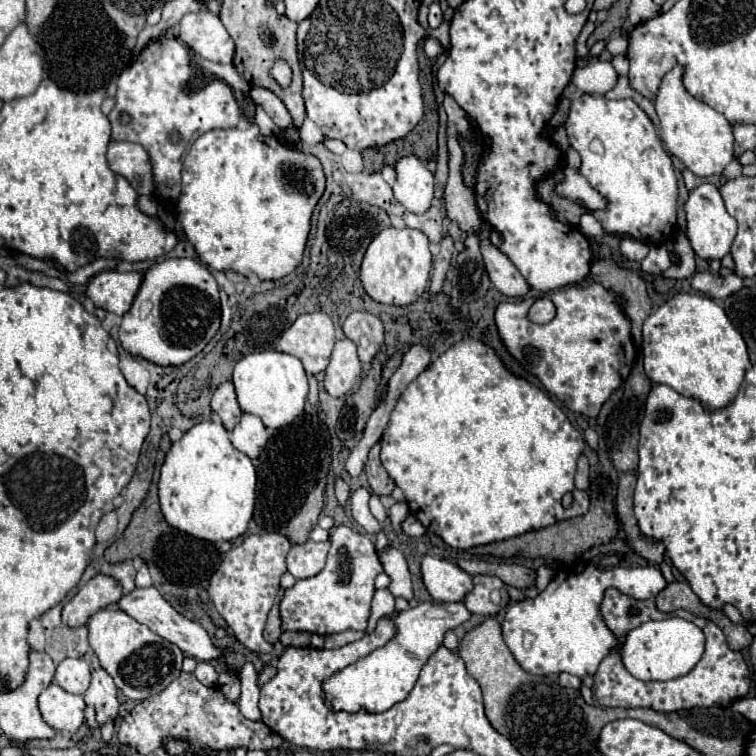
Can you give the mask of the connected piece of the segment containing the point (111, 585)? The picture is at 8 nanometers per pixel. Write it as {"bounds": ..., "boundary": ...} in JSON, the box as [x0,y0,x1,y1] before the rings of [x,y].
{"bounds":[63,574,121,628],"boundary":[[[105,574],[93,576],[79,592],[63,606],[63,622],[71,628],[87,624],[89,616],[99,612],[101,608],[115,604],[121,598],[121,584]]]}

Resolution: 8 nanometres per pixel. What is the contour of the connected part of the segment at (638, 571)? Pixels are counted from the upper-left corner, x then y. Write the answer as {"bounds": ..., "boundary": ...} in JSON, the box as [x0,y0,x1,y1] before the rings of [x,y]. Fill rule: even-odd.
{"bounds":[503,564,667,678],"boundary":[[[591,564],[565,566],[537,598],[509,604],[503,620],[503,640],[521,668],[531,674],[547,676],[555,672],[569,672],[579,678],[593,676],[599,662],[617,646],[613,632],[607,630],[603,618],[599,616],[599,604],[605,590],[617,588],[631,598],[647,600],[655,598],[665,586],[667,582],[657,566],[615,566],[607,570],[599,570]]]}

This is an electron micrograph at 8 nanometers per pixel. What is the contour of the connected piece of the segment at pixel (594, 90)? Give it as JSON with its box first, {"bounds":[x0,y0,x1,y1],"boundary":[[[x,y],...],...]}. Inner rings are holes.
{"bounds":[571,58,617,96],"boundary":[[[591,58],[587,66],[575,68],[571,82],[581,90],[589,94],[603,96],[617,84],[617,72],[613,70],[611,62],[603,62],[599,58]]]}

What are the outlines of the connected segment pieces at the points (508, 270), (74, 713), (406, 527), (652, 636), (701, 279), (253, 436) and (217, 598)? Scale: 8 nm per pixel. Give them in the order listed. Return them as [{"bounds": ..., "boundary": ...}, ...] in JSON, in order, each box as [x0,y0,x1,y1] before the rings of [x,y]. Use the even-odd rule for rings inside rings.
[{"bounds":[481,240,529,298],"boundary":[[[483,240],[481,248],[483,248],[481,252],[483,252],[483,260],[485,260],[485,268],[491,284],[507,298],[525,296],[529,292],[529,284],[525,282],[521,272],[517,272],[511,260],[489,240]]]},{"bounds":[39,684,85,732],"boundary":[[[49,684],[41,696],[39,696],[39,710],[43,720],[55,728],[55,730],[65,730],[65,732],[77,732],[79,726],[83,724],[85,716],[85,702],[83,696],[75,696],[65,692],[57,684]]]},{"bounds":[403,516,425,536],"boundary":[[[409,516],[403,524],[403,532],[409,534],[409,536],[423,536],[425,534],[425,526],[415,518],[415,516]]]},{"bounds":[621,617,705,680],"boundary":[[[679,617],[649,621],[631,630],[621,650],[625,668],[639,680],[673,680],[687,674],[705,650],[705,636],[693,624]]]},{"bounds":[691,272,743,300],"boundary":[[[695,272],[691,278],[691,288],[707,294],[711,298],[723,300],[725,296],[743,288],[743,278],[737,274],[721,276],[721,274],[713,274],[713,272]]]},{"bounds":[231,414,269,458],"boundary":[[[243,414],[239,424],[231,432],[231,444],[249,458],[257,458],[265,448],[267,440],[269,440],[267,428],[263,426],[261,418],[253,414]]]},{"bounds":[209,532,291,652],"boundary":[[[261,532],[247,536],[241,544],[233,546],[221,560],[219,568],[211,576],[209,598],[217,612],[225,618],[227,626],[233,630],[235,638],[251,652],[271,652],[273,646],[261,636],[269,608],[273,606],[275,594],[279,590],[279,578],[287,572],[285,556],[291,542],[287,536],[277,532]]]}]

